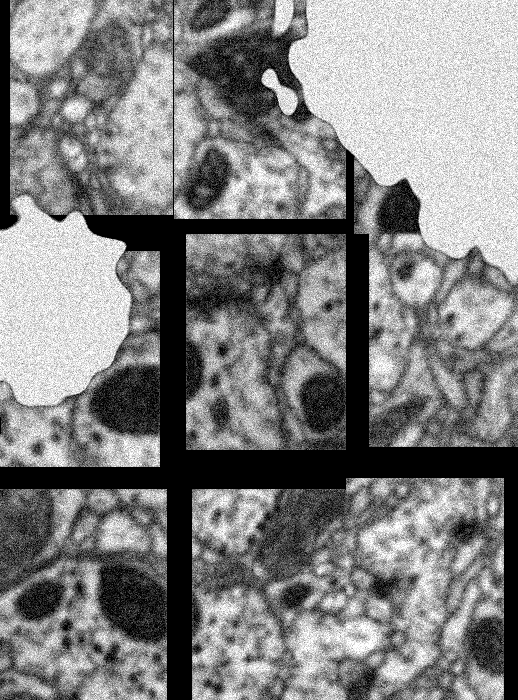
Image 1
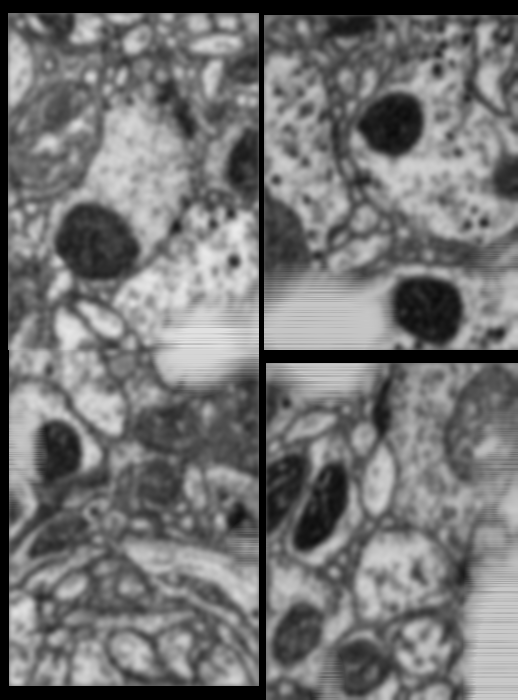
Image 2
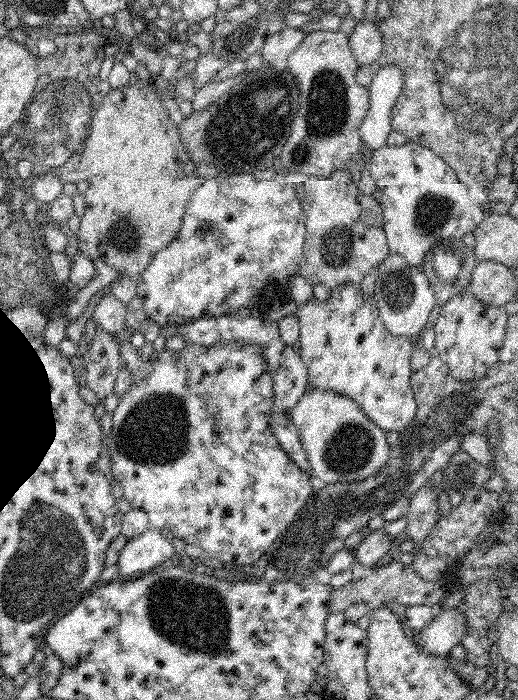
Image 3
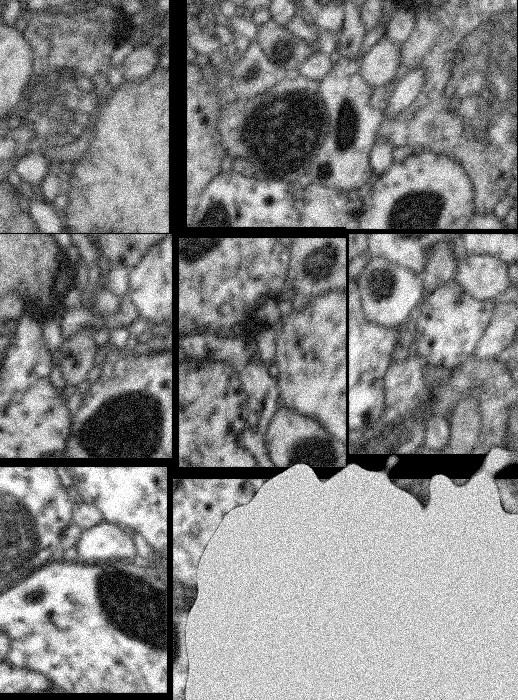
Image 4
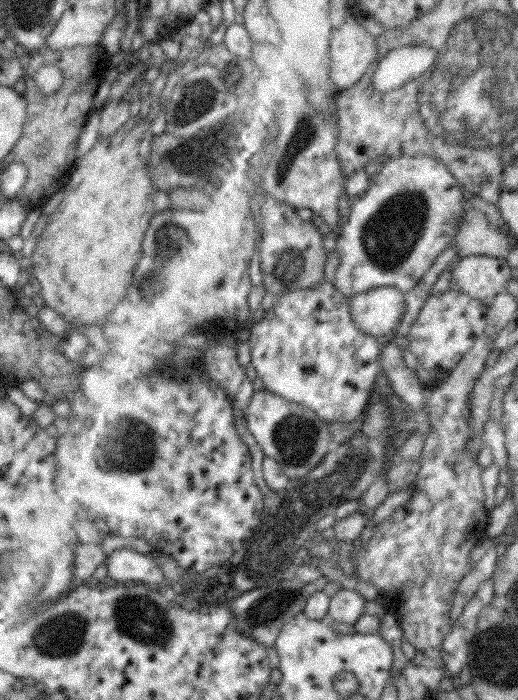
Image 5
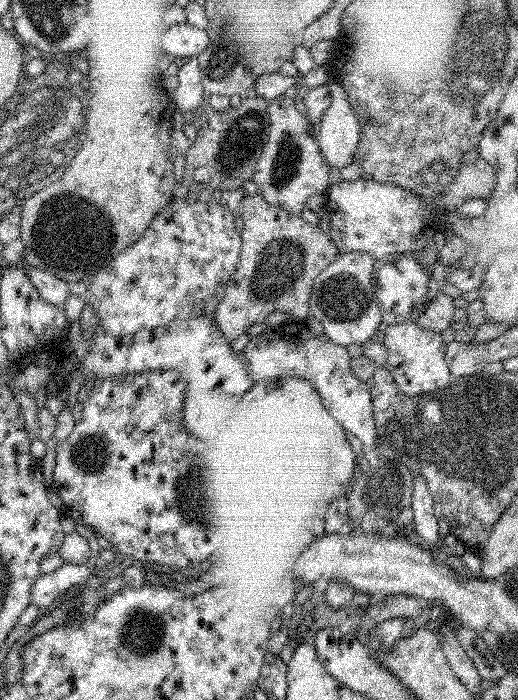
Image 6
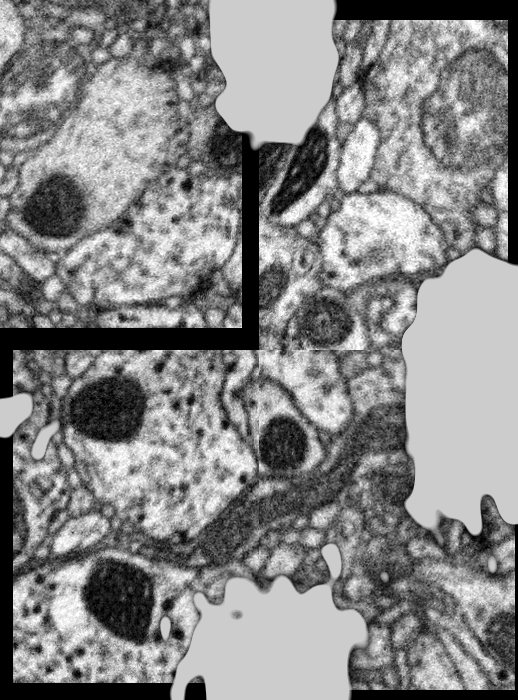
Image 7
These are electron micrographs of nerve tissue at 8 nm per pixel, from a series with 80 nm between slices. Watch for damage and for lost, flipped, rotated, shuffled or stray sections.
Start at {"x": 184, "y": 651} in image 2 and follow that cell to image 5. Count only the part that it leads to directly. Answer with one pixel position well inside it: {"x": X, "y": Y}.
{"x": 312, "y": 655}

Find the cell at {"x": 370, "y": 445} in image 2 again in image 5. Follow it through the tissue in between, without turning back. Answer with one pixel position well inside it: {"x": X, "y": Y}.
{"x": 352, "y": 50}

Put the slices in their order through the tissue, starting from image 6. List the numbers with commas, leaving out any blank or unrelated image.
6, 2, 7, 3, 4, 1, 5

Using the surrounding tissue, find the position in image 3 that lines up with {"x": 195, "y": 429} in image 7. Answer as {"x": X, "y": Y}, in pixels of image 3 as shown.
{"x": 244, "y": 450}

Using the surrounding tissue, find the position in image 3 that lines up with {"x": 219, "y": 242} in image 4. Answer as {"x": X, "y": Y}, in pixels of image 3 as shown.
{"x": 219, "y": 230}

